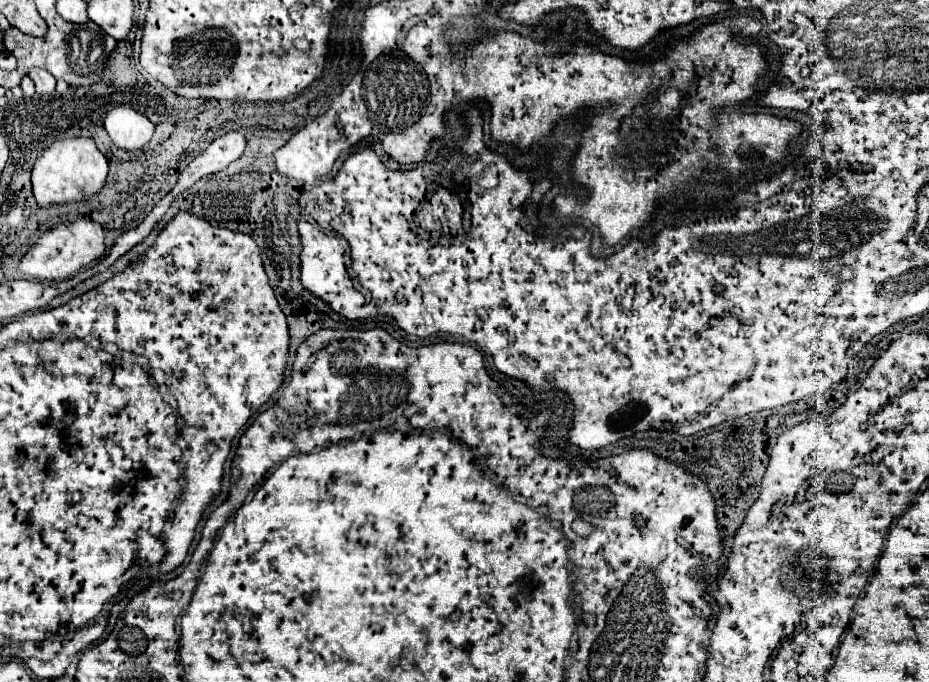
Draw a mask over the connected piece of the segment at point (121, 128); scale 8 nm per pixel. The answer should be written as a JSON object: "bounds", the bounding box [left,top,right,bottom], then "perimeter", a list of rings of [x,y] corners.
{"bounds":[103,107,155,151],"perimeter":[[[115,107],[103,121],[111,141],[125,151],[145,147],[155,133],[155,125],[131,107]]]}

